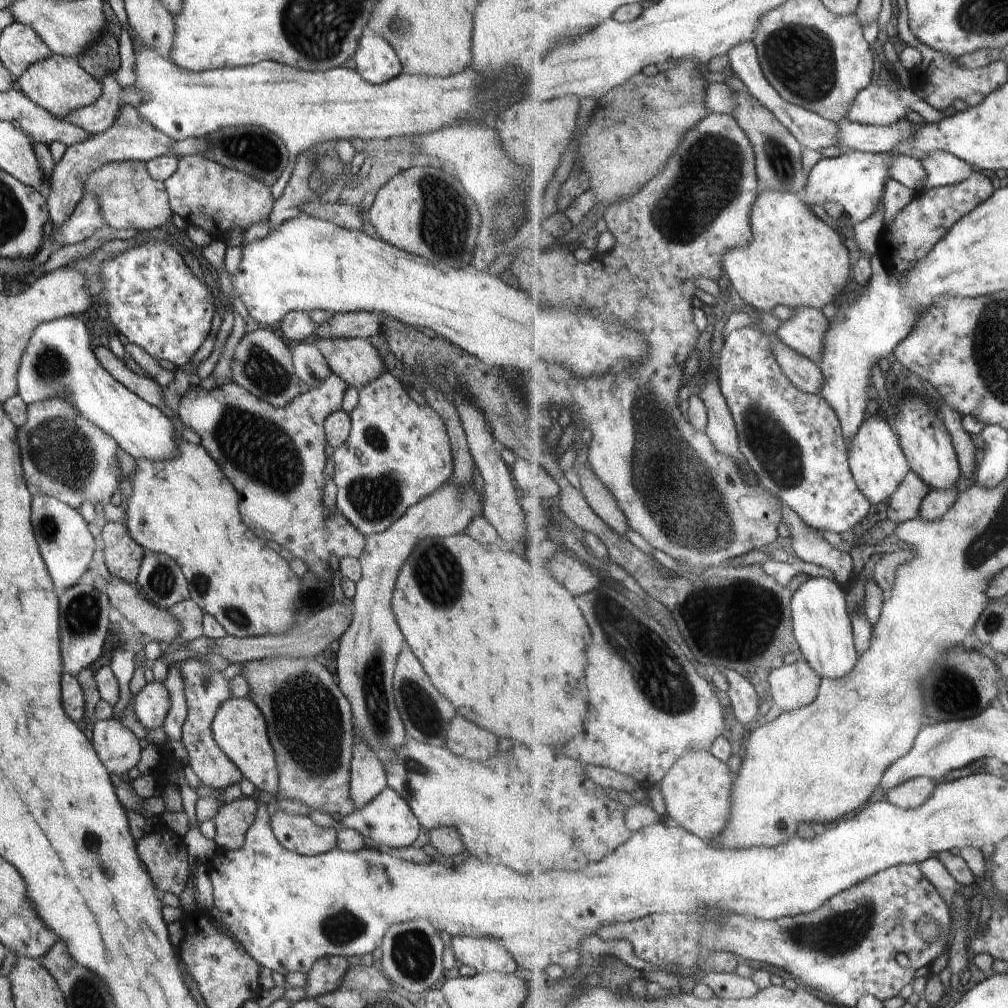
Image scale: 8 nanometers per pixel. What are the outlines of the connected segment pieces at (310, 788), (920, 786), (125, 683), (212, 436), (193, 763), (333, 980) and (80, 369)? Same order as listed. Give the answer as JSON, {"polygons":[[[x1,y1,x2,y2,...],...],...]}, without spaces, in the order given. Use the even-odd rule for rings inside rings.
{"polygons":[[[272,656,267,659,240,664,240,674,250,686,250,700,260,708,266,721,266,734,272,744,278,766,278,792,276,797,296,800,306,804,310,810,325,814,348,816,354,812,350,800,352,748,354,727,352,709,338,686,336,676,313,658]],[[916,776,902,786,888,792,884,797,892,804,905,809,916,809,928,803,939,788,938,782,926,776]],[[125,645,123,648,118,646,112,652,111,663,109,665,112,674,116,676,116,682,119,686,118,704,114,706,114,716,122,716,122,712,126,710,126,706,130,704,130,681,136,672,134,664,134,651,128,650]],[[330,373,330,376,324,380,324,382,320,382,320,386,316,386,316,388,312,388,305,394,299,394,292,400,286,404,286,406,282,408,274,408,274,406,270,406,267,402,260,400,260,398,256,398,254,394,250,394,250,392,246,392,242,386,238,386,238,384,226,383,220,384,220,386,216,386,211,390,204,388,195,388,194,385,182,396,182,400,180,400,180,404,178,404,178,416,184,423,184,425,190,429,192,429,201,440,201,445,204,447,204,450,210,454,210,458,214,460,216,464,220,467,222,474,226,475,226,478,230,480,232,486,238,492,239,500,238,506,240,514,242,515,242,520,247,523,247,525,253,528,255,531,259,533,264,539,276,541,280,546,283,546,294,556,294,559,300,560,300,562,304,562,307,566,307,570,312,572,314,576,318,576,320,580,329,580,331,583,332,575,328,574,328,568,325,568,328,563,335,563,344,557,352,557,352,558,360,558,362,552,364,552,364,547,366,546,366,537,362,536,344,516,338,510,334,512,334,514,330,514,330,510,328,508,323,508,324,500,322,497,324,496,324,487,326,486,326,478,324,478,324,468,326,468,326,458,327,455,324,452,326,450,327,438,324,430,324,423,326,422,326,418,330,416,330,414,334,414,334,412,338,412,342,409,342,400,344,400,344,393,348,390,349,386,342,380,342,378,338,378,336,374]],[[194,658,178,662,176,666,184,678,184,696,188,710,181,728,181,737,182,744,188,753,190,768,194,770,194,774,198,776,202,784,215,790,224,790,233,784,240,783,243,778,242,773,236,768,236,764,220,750,210,730,210,724,220,704,233,698,230,694,229,681,224,678,220,670,212,668,208,662,200,662]],[[329,956,318,959,306,974,304,999,316,998,338,989,350,966,348,957]],[[76,315,38,324,19,364,17,395,26,404,50,398,70,402,80,416,112,436,115,444,136,460,162,462,174,458,180,432,162,410,116,382,96,360,90,342,91,332]]]}

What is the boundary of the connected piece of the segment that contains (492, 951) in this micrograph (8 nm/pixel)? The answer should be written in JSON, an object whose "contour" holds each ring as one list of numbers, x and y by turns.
{"contour":[[453,936,451,948,455,960,460,960,476,970,477,973,504,972,521,973,514,958,496,938,470,938,470,936]]}

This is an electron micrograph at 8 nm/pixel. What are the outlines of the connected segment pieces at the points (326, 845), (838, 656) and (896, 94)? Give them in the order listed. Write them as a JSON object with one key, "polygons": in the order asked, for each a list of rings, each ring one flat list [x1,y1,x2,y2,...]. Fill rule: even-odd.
{"polygons":[[[277,808,270,824,276,840,294,854,311,857,336,849,337,830,316,826,308,816,294,816]],[[810,578,793,600,793,621,796,640,800,644,800,657,806,658,816,674,823,680,846,678,858,666,861,654,855,642,855,625,848,608,848,596,844,587,835,578]],[[873,82,866,90,860,92,856,96,850,114,847,119,850,122,857,122,858,124,878,125,882,127,896,126,898,122,902,122,908,116,908,112,914,110,920,114,926,123,938,124,942,120,946,120,946,116,940,110,934,108,929,101,924,100,913,88,900,87,898,90,892,90,888,86,880,85,880,83]]]}

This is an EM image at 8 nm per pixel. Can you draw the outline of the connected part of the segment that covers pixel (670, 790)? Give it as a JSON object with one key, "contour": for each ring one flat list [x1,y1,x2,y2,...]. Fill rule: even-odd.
{"contour":[[690,750,680,758,672,770,668,772,664,782,660,784,667,806,667,816,670,820,688,829,688,832,703,838,709,843,716,842,716,838,722,836,722,832,728,827,730,816,732,816,732,794,734,794,734,784,736,777,730,766,722,760,718,760,712,751,708,750]]}

